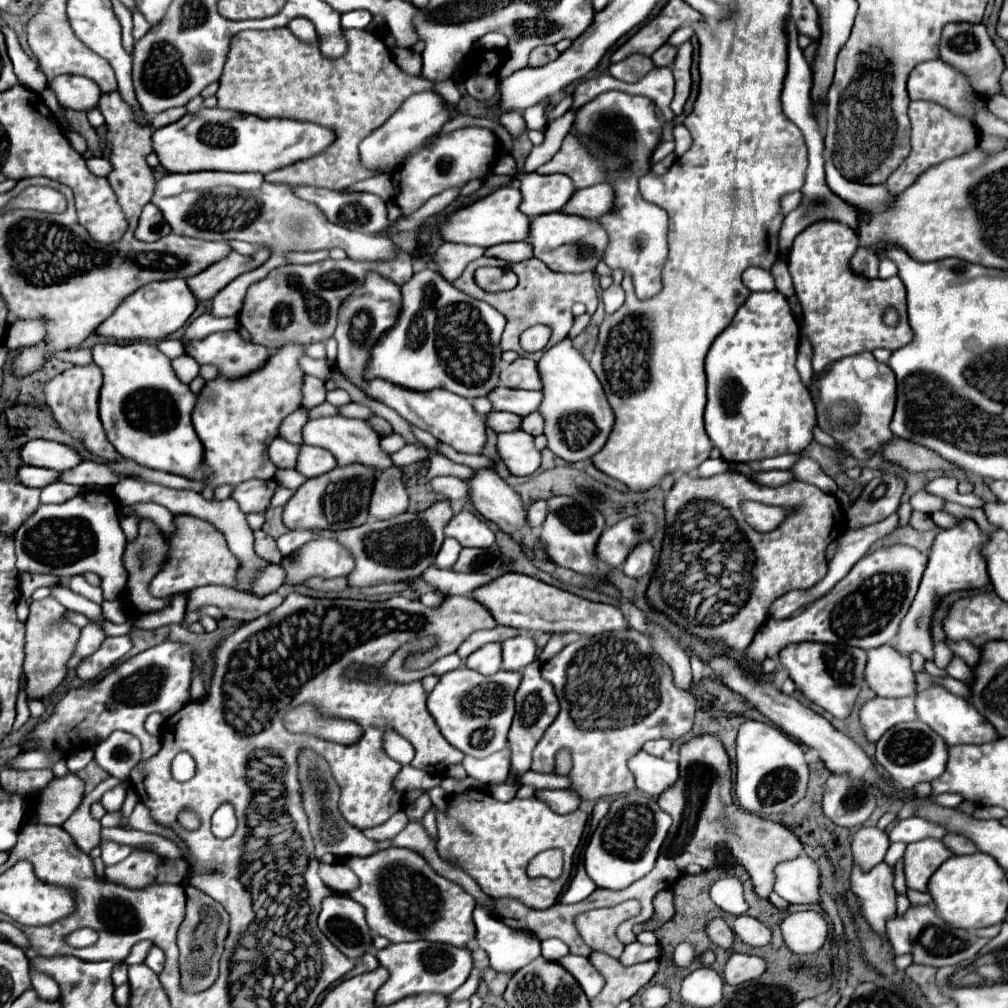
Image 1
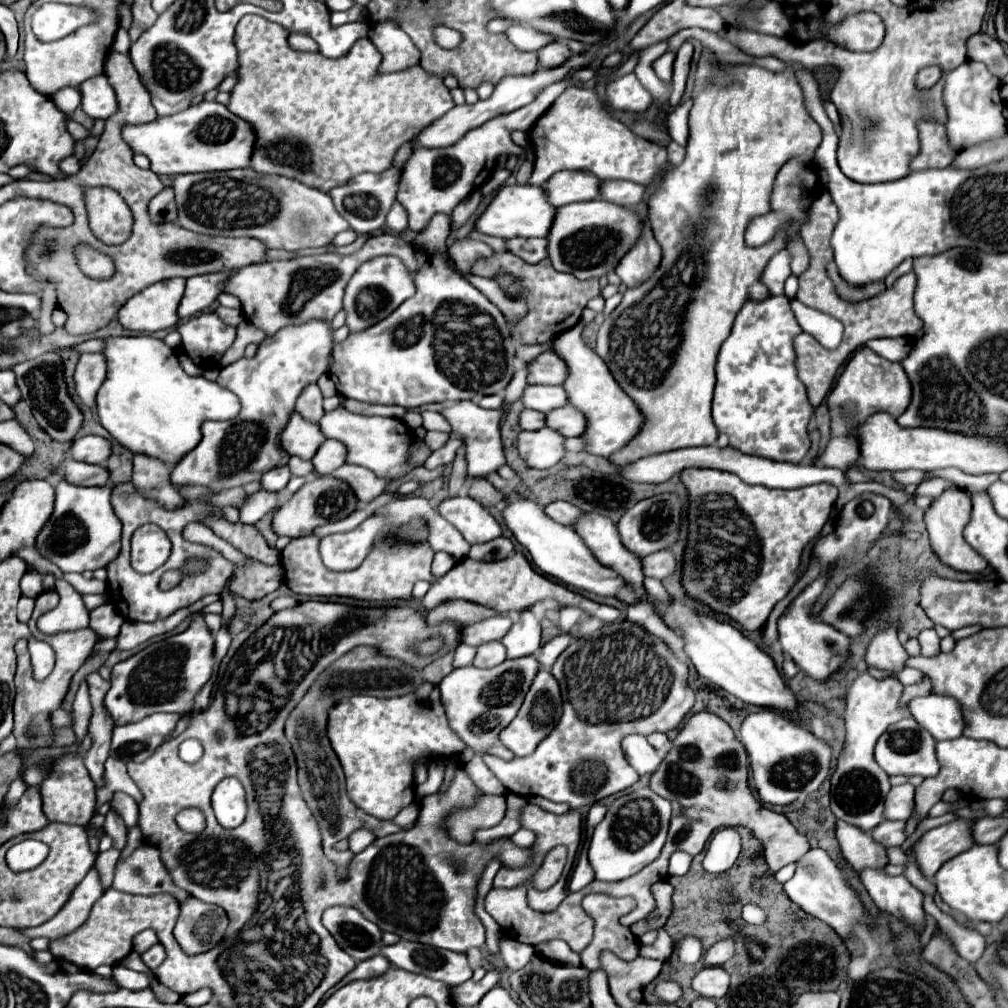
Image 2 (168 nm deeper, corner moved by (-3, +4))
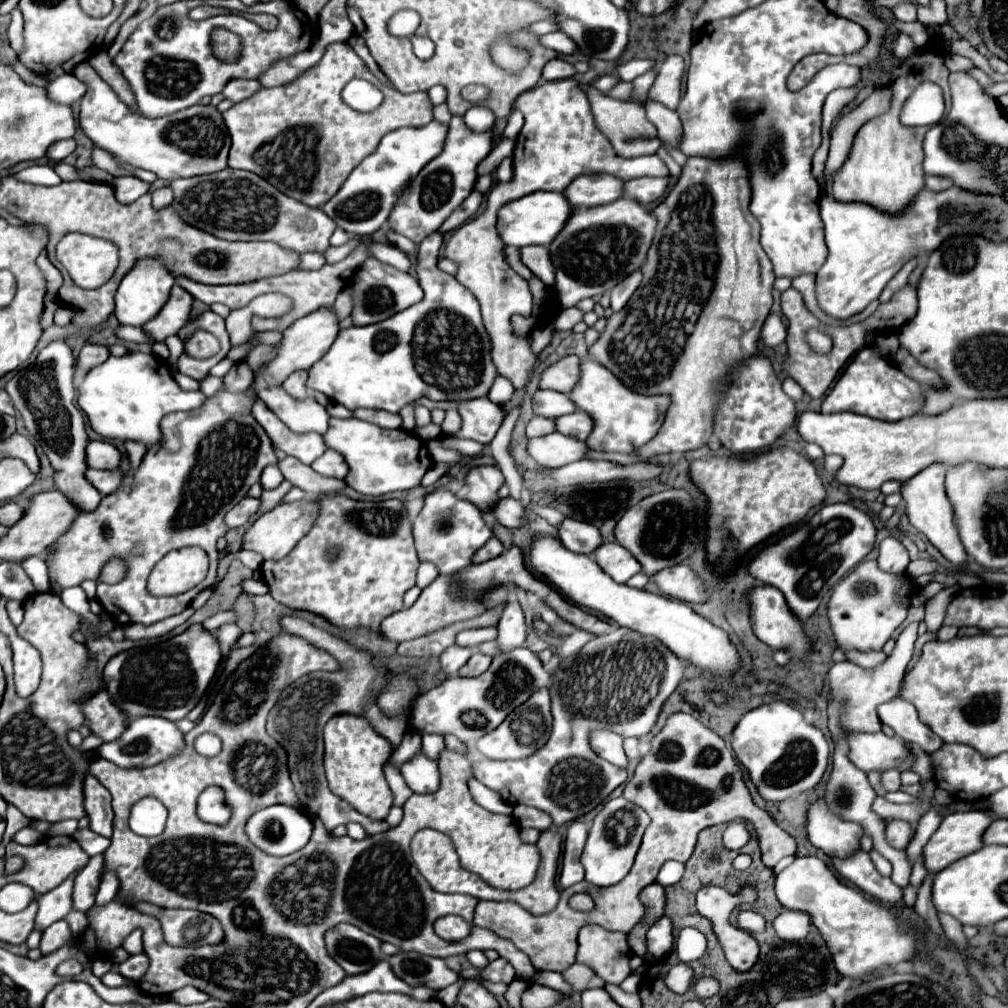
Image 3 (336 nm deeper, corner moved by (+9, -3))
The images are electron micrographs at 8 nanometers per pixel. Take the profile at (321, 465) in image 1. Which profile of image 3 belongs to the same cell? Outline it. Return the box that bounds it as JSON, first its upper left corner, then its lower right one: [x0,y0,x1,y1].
[312,449,348,479]

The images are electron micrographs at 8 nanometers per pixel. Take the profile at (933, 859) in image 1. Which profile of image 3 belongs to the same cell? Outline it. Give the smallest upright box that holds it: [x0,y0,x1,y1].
[924,811,992,873]

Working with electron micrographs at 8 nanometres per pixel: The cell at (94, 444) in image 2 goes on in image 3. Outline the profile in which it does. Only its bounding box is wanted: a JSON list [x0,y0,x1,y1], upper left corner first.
[86,441,120,469]

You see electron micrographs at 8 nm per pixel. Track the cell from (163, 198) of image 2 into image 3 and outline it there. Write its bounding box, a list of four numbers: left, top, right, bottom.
[152,187,174,209]

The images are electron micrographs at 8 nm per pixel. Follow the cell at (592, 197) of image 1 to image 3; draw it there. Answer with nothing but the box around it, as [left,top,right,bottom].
[626,177,670,203]

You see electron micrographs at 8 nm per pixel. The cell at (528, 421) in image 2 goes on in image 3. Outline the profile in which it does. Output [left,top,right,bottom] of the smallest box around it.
[526,415,556,437]

